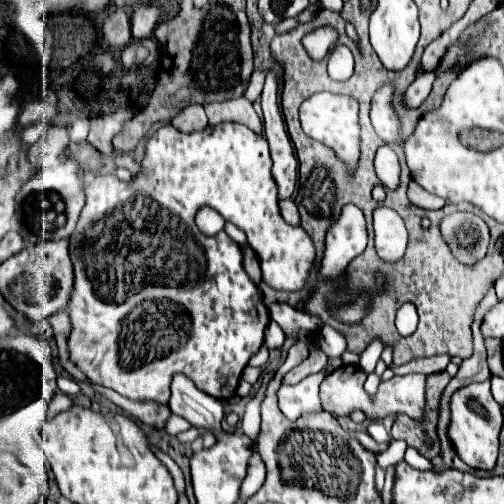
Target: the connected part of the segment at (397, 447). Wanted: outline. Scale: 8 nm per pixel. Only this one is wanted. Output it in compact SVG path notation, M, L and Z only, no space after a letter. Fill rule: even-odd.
M391 442L391 446L383 452L383 454L379 454L377 456L377 463L379 466L381 466L381 470L385 472L389 466L393 466L393 464L398 464L403 460L403 452L405 452L407 449L407 444L405 442Z

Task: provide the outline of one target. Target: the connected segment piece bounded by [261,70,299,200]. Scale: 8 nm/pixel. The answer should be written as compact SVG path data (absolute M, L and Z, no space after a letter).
M271 70L267 74L265 88L261 94L261 108L265 118L265 138L269 142L269 150L273 158L273 176L275 182L279 184L279 194L283 200L283 198L291 198L295 192L299 162L291 138L285 132L285 122L277 104L277 94L279 94L279 78L277 72Z

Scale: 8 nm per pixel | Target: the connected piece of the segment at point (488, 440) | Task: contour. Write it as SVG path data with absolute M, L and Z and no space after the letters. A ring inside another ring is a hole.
M489 380L485 382L471 384L461 388L453 400L451 400L451 426L449 426L449 436L453 440L453 446L459 454L459 458L469 464L471 468L479 470L491 470L497 460L497 450L499 450L499 432L503 425L503 415L500 404L495 402L491 392L489 392ZM477 398L477 402L482 404L487 410L487 417L479 412L475 412L469 402Z

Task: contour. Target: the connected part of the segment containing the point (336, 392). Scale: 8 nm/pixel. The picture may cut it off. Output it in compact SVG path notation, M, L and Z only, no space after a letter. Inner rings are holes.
M359 366L337 368L321 384L321 394L319 394L321 396L321 406L333 416L349 416L353 410L363 410L367 414L367 418L375 418L377 414L373 412L373 400L363 390L365 378L367 378L367 374Z

